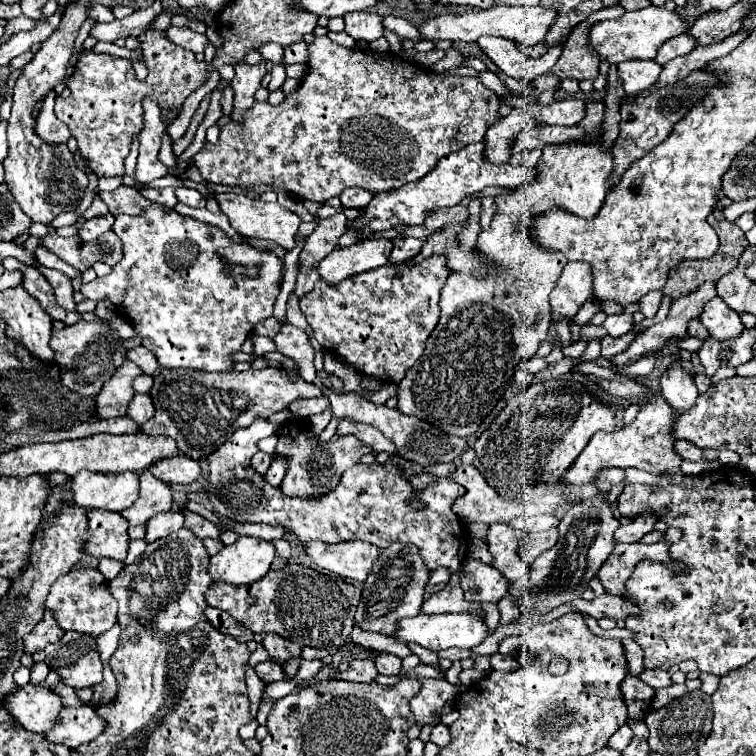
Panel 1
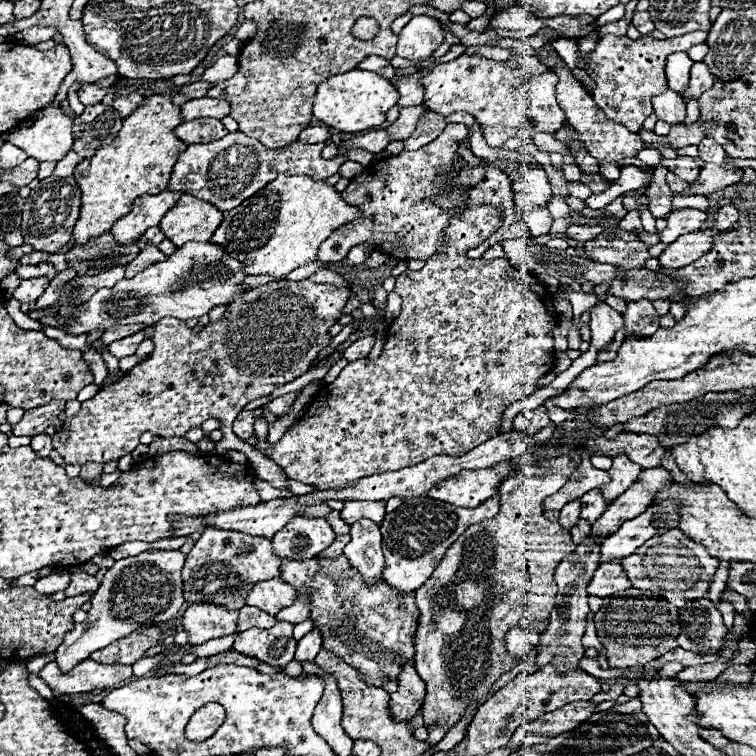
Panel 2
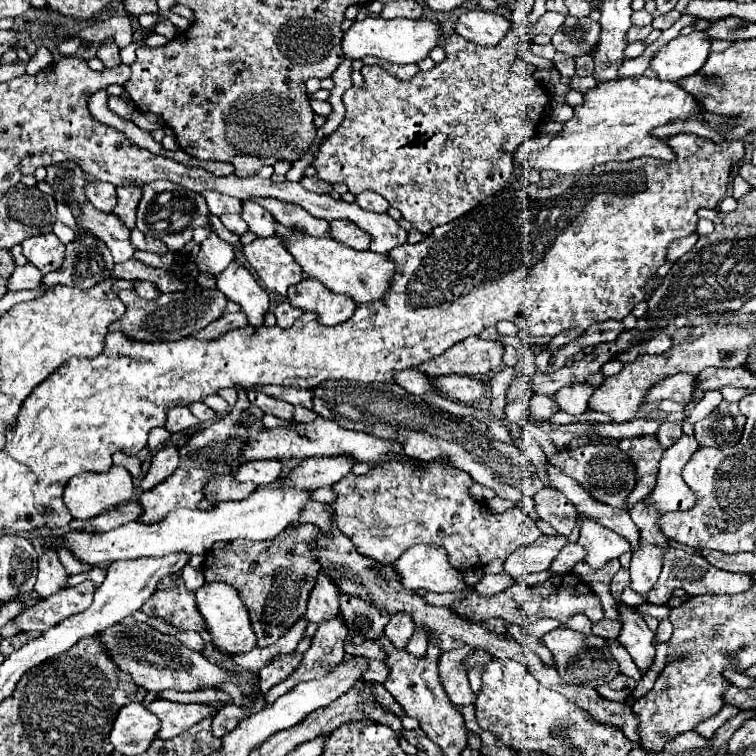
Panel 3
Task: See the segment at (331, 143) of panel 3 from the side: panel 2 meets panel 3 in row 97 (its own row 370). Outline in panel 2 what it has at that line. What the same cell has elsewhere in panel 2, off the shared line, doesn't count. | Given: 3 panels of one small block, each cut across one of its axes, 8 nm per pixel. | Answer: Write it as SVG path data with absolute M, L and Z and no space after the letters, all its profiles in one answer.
M452 244L452 246L446 246L444 250L436 252L432 258L428 258L428 260L426 260L426 266L424 266L422 270L418 270L418 272L410 272L410 270L402 272L402 274L398 276L398 280L396 280L396 288L394 288L394 290L402 296L402 312L400 312L400 316L398 316L398 318L390 324L390 328L388 328L388 340L386 340L386 344L384 344L382 356L380 356L378 360L374 360L374 362L368 362L368 360L354 360L354 362L350 362L350 364L340 372L340 376L338 376L332 384L326 384L326 386L324 386L324 396L322 396L322 390L318 390L318 394L314 396L314 400L312 400L312 404L308 406L308 410L304 412L304 416L282 436L282 440L280 440L278 444L272 446L272 444L262 442L262 440L258 442L256 448L258 448L258 450L268 450L270 458L276 460L278 466L282 466L282 470L286 472L288 478L298 480L298 482L304 482L304 484L310 484L310 486L314 486L314 488L318 488L318 490L328 490L328 488L334 488L334 486L344 486L344 482L354 482L356 478L364 478L364 476L368 476L368 474L378 474L378 472L384 472L384 470L402 470L402 468L412 466L412 464L416 464L416 462L424 462L424 460L428 460L428 458L432 458L432 456L436 456L436 454L448 454L448 456L466 454L468 450L472 450L472 446L478 446L480 442L486 442L488 438L494 438L494 436L498 434L498 426L500 426L500 416L502 416L502 412L504 412L510 404L514 404L514 402L518 402L518 400L522 400L522 398L534 394L534 392L536 392L536 382L538 382L538 378L542 378L542 376L544 376L548 370L552 370L552 366L554 366L554 364L552 364L552 362L554 362L554 358L552 358L552 344L554 344L552 328L556 326L558 320L552 318L557 316L552 304L552 294L544 288L543 284L540 284L540 280L538 280L534 274L530 274L528 270L520 270L520 268L512 266L508 260L472 260L472 258L466 256L466 250L464 250L462 246L458 248L456 244Z

